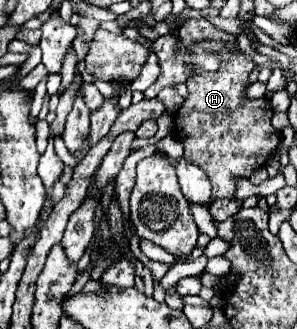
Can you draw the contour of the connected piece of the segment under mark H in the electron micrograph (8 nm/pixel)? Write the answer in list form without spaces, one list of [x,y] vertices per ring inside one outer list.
[[[186,20],[180,30],[180,46],[188,50],[190,46],[206,40],[218,40],[222,44],[232,44],[232,60],[220,62],[216,72],[208,72],[200,66],[188,64],[192,68],[188,86],[188,98],[174,114],[174,130],[184,144],[184,156],[194,164],[202,166],[212,182],[212,198],[232,198],[234,176],[250,176],[256,168],[264,166],[268,156],[280,144],[280,132],[272,126],[272,106],[268,98],[248,98],[248,76],[256,66],[246,54],[238,52],[236,36],[218,30],[208,20]]]

